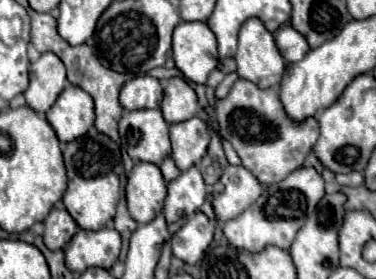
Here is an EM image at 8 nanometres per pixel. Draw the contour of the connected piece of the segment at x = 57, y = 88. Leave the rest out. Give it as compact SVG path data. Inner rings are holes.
M44 52L34 64L30 64L30 86L24 92L26 104L44 114L60 96L66 86L64 62L54 52Z

